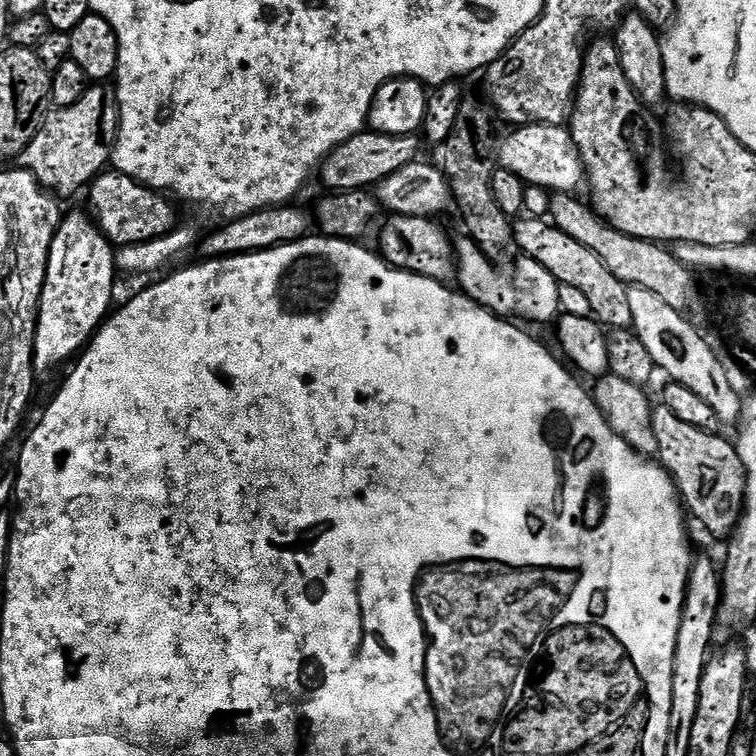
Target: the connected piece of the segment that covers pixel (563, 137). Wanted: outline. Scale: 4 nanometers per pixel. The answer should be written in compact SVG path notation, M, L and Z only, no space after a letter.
M526 124L511 129L508 137L501 139L498 144L499 167L510 170L510 174L518 174L525 184L547 188L553 193L577 191L576 187L583 185L586 180L586 169L580 161L580 155L576 153L576 147L572 141L571 131L559 124Z

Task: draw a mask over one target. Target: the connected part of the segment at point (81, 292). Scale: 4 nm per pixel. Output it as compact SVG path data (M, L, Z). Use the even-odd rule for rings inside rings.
M87 211L72 212L69 216L67 213L61 219L60 229L54 234L54 242L50 246L48 277L40 299L40 317L36 323L34 362L32 363L37 377L62 367L68 359L71 361L73 358L79 357L88 347L92 337L96 335L113 307L112 291L116 288L116 276L118 277L118 269L114 245L104 237L95 220Z

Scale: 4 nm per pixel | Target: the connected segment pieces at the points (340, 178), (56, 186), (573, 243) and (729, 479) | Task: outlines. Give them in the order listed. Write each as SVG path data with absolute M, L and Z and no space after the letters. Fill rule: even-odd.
M362 130L354 138L342 142L325 158L318 169L318 180L325 184L325 189L332 192L358 192L371 189L382 183L394 170L402 170L402 166L412 164L421 155L419 135L391 136L381 132Z
M90 86L74 106L49 111L36 137L18 157L19 167L34 174L34 178L57 197L74 195L109 167L120 110L116 106L115 91L108 89L107 92L104 88L107 87Z
M520 218L512 225L517 249L523 255L534 258L538 266L546 266L550 274L562 285L574 286L575 289L583 293L590 302L592 316L605 329L614 328L631 329L632 311L630 310L630 298L628 297L629 285L624 284L610 270L606 270L606 262L590 250L590 246L582 246L570 234L566 234L555 223L544 218Z
M663 406L653 407L652 425L658 438L659 463L666 469L682 497L682 503L692 516L712 536L731 537L736 532L744 514L744 495L748 475L744 472L742 458L736 453L731 439L723 440L716 432L703 432L698 426L678 422Z

